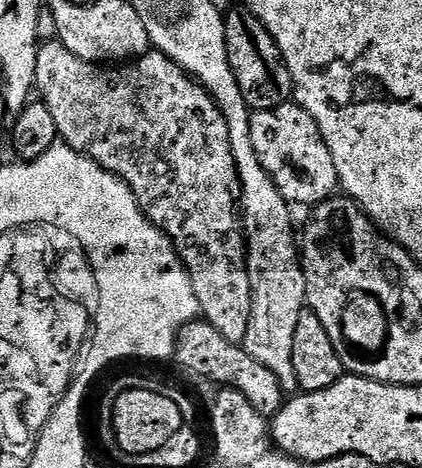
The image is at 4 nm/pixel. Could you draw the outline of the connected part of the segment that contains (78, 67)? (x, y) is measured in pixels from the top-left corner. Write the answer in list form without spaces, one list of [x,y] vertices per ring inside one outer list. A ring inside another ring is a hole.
[[[54,40],[40,47],[37,51],[37,81],[36,89],[39,91],[40,101],[51,112],[51,120],[55,120],[60,141],[64,145],[76,150],[78,154],[84,154],[98,166],[114,174],[129,185],[133,195],[137,198],[137,205],[141,208],[141,213],[157,227],[158,230],[166,234],[169,241],[173,243],[173,249],[177,251],[178,258],[181,259],[188,275],[189,282],[193,285],[195,300],[198,311],[203,315],[204,321],[217,329],[218,334],[222,334],[228,342],[238,344],[244,343],[247,336],[247,324],[251,316],[251,282],[249,280],[249,269],[245,263],[246,249],[245,236],[243,233],[243,222],[239,217],[239,195],[241,192],[241,182],[237,179],[237,169],[235,168],[235,156],[231,152],[231,142],[229,140],[229,129],[225,117],[218,109],[217,103],[210,98],[209,94],[202,89],[200,82],[189,77],[180,66],[176,66],[172,60],[160,52],[142,53],[136,60],[128,64],[121,64],[118,70],[100,70],[100,65],[84,58],[76,58],[69,50],[65,49],[64,42]]]

